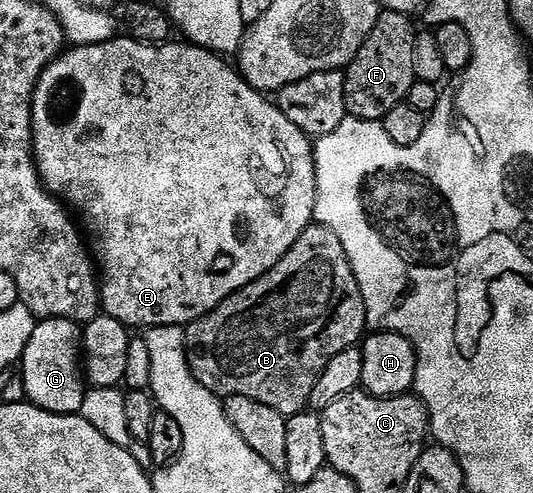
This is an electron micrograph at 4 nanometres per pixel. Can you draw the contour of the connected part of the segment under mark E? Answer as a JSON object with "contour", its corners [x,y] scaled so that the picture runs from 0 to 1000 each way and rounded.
{"contour":[[[221,73],[193,89],[137,93],[109,110],[107,120],[86,134],[62,189],[62,316],[69,355],[101,402],[135,420],[141,434],[144,424],[143,440],[163,477],[173,521],[186,527],[189,627],[244,665],[345,665],[373,649],[426,609],[426,600],[499,556],[591,450],[595,367],[589,290],[582,274],[553,260],[553,252],[531,235],[518,205],[505,201],[503,207],[492,185],[465,174],[450,148],[422,128],[428,124],[417,112],[360,89],[325,91],[278,93],[240,73]]]}

